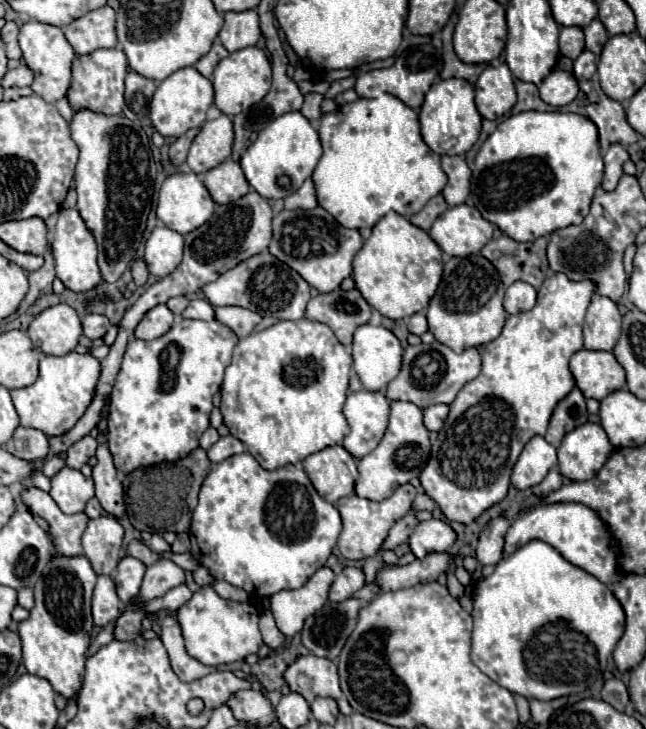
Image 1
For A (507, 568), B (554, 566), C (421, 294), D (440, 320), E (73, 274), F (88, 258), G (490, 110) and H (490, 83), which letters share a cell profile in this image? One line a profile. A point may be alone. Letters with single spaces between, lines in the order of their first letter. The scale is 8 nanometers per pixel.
A B
C
D
E F
G H

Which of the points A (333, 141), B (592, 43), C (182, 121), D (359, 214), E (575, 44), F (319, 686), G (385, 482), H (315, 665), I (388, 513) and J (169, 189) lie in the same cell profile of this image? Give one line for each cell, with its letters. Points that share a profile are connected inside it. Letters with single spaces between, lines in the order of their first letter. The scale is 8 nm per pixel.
A D
B
C
E
F H
G
I
J

